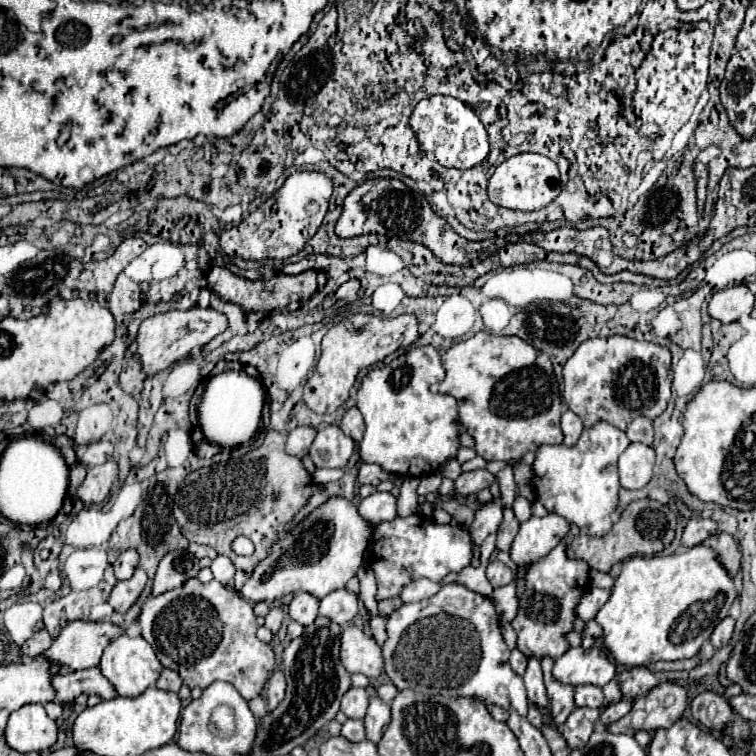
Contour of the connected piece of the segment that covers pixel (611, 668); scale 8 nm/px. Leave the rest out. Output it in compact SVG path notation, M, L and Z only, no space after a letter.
M570 648L562 658L554 662L552 676L570 686L582 686L582 684L594 684L604 686L612 680L616 674L616 664L610 662L608 654L600 648Z

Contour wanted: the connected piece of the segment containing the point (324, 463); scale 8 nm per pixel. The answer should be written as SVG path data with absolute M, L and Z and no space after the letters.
M334 424L320 428L310 446L310 458L318 468L344 468L352 454L354 440Z

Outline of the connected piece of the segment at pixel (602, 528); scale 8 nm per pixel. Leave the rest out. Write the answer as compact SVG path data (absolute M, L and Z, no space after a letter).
M598 420L592 428L584 428L578 442L568 448L564 444L554 446L538 446L536 460L532 464L534 478L532 488L536 490L538 502L544 504L548 512L556 512L568 522L580 528L580 534L602 536L612 528L610 514L618 508L618 456L630 440L622 430L608 424L606 420Z

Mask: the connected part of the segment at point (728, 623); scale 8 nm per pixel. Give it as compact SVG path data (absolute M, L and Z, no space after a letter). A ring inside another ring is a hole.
M728 616L714 628L714 632L712 632L714 648L722 648L722 646L728 644L728 640L732 638L732 632L734 632L734 624L736 624L736 620Z

